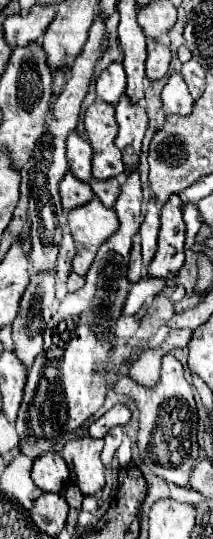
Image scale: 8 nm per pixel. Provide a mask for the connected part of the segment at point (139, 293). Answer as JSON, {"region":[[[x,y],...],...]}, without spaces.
{"region":[[[148,276],[144,280],[132,284],[128,298],[122,306],[122,316],[134,316],[146,300],[154,298],[156,294],[162,294],[164,290],[172,290],[172,286],[174,286],[174,280],[172,282],[160,282],[156,278],[148,278]]]}

